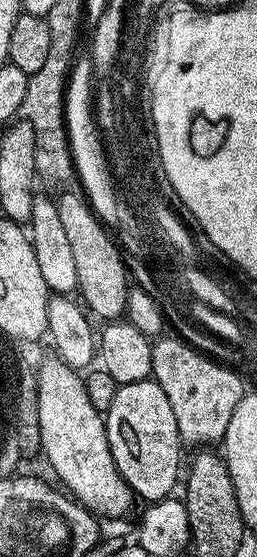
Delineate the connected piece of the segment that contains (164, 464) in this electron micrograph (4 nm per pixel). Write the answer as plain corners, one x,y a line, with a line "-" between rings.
152,380
118,385
103,417
113,463
117,465
125,485
138,499
146,498
144,501
149,504
170,497
174,493
177,473
183,470
183,443
177,433
175,412
171,412
171,404
163,388

